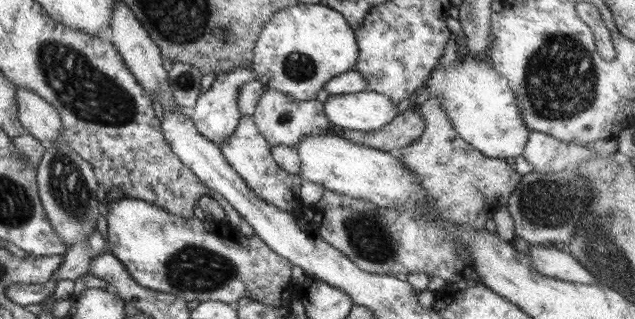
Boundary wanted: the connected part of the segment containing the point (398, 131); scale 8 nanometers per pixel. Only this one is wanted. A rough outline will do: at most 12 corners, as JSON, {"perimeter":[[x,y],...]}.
{"perimeter":[[407,109],[378,131],[355,132],[354,144],[387,153],[412,144],[426,125]]}

